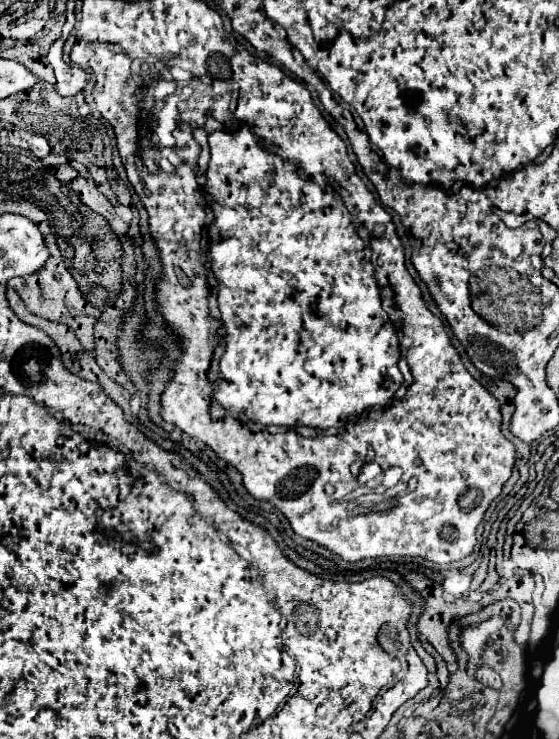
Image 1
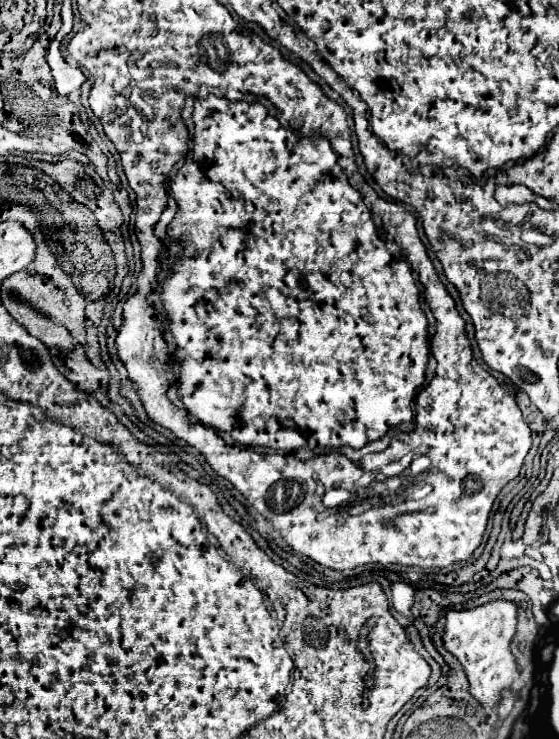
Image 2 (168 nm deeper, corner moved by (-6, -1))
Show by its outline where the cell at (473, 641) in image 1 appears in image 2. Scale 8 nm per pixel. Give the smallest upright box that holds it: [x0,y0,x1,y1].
[445,600,519,708]

